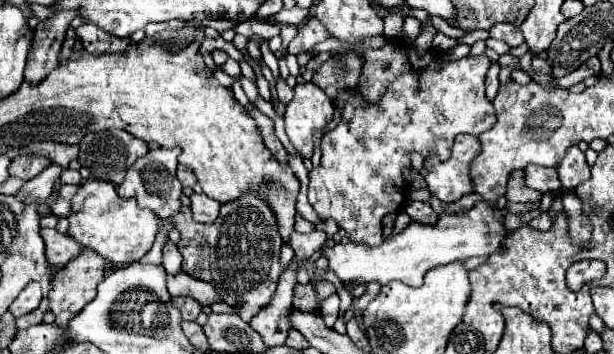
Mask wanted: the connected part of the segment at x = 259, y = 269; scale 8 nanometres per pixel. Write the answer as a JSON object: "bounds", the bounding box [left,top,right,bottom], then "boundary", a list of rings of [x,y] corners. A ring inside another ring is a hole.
{"bounds":[172,195,282,321],"boundary":[[[242,195],[234,201],[222,203],[218,219],[210,225],[196,225],[190,207],[182,207],[172,221],[180,231],[178,251],[182,253],[184,273],[212,283],[226,303],[240,307],[238,313],[244,321],[250,321],[270,303],[282,273],[282,237],[278,233],[274,211],[262,197]]]}

